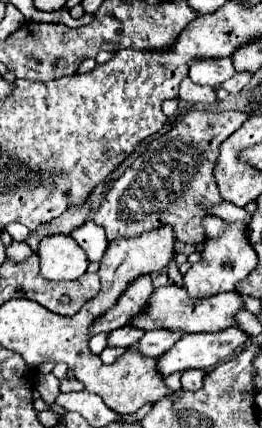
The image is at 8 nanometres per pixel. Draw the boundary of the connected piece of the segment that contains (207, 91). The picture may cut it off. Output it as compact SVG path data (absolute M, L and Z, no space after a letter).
M185 78L179 84L179 98L185 102L191 102L191 104L215 104L217 102L215 90L211 86L193 84L191 78Z

